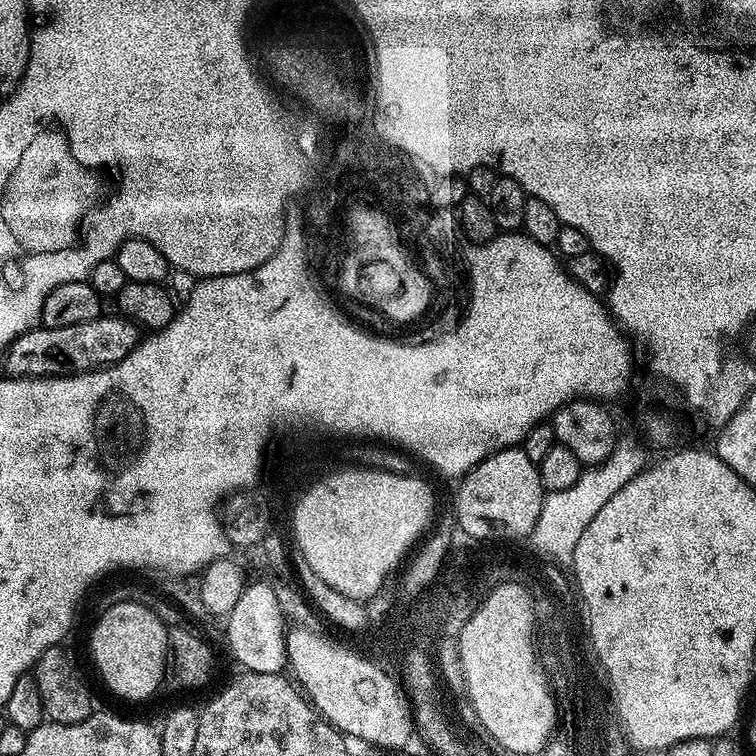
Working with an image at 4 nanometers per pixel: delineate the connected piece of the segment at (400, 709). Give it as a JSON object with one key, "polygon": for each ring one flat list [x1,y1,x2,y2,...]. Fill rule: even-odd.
{"polygon":[[304,627,287,633,288,664,295,683,307,693,321,717,335,731,353,741,365,740,382,748,406,747,408,739,413,739,414,725,412,710,401,685,397,681,395,684,374,661,348,648,335,648,316,634]]}

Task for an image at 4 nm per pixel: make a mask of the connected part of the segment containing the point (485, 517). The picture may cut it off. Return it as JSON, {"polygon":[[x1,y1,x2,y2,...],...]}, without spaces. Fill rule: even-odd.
{"polygon":[[523,447,503,448,493,456,487,456,459,484,460,489,454,492,454,499,458,502,458,519,463,522,467,531,473,532,482,540,496,538,516,542,519,536,531,537,534,522,538,522,538,514,542,514,542,502,546,493,540,481,540,469,537,464,530,462,530,458,526,458]]}

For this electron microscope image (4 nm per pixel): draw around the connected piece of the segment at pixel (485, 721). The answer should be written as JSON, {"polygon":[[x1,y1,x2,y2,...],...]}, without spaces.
{"polygon":[[520,586,518,588,499,588,496,596,491,596,488,604,483,604,479,614,474,614,472,625,466,630,466,654,467,654,467,681,472,684,469,689,469,698,472,700,473,708,477,711,480,719,480,726,484,727,489,737,493,741,495,739,501,744,505,753,513,748,521,748,521,750,530,750,531,748,541,748,544,744,544,737,549,737,554,732,556,719,552,716,552,700,548,700,548,688,544,688,544,680,540,676,540,672,536,669,536,660,532,660,532,644,528,644,528,628,533,628,532,613,536,610,534,601,530,592,521,594]]}

